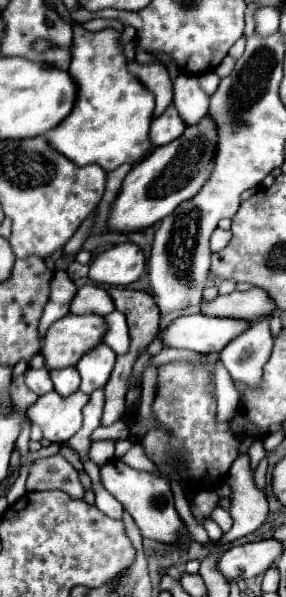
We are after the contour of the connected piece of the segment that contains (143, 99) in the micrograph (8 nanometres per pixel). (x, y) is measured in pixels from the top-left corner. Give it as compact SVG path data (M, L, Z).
M75 24L69 74L77 84L75 106L59 126L45 134L45 140L73 164L99 164L105 172L115 170L123 162L135 164L147 156L151 152L149 124L155 100L153 94L127 72L119 32L113 28L87 32Z

